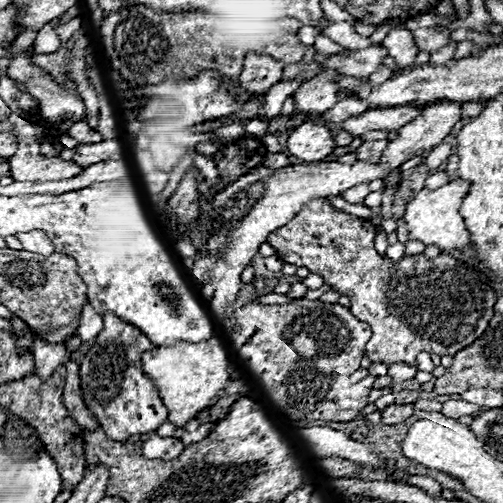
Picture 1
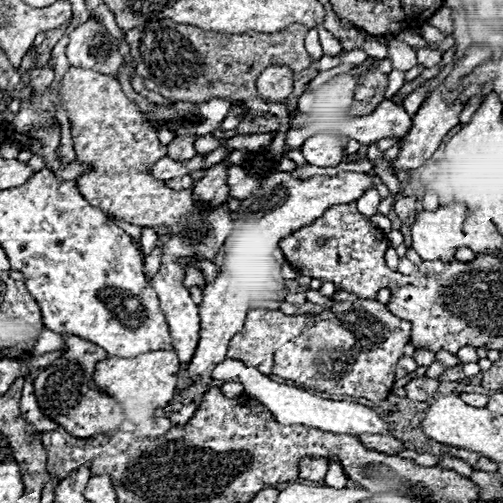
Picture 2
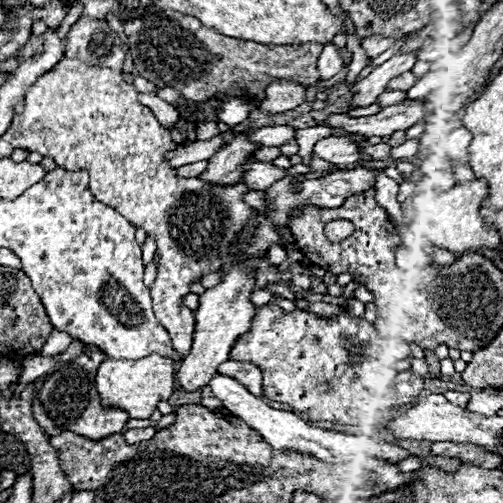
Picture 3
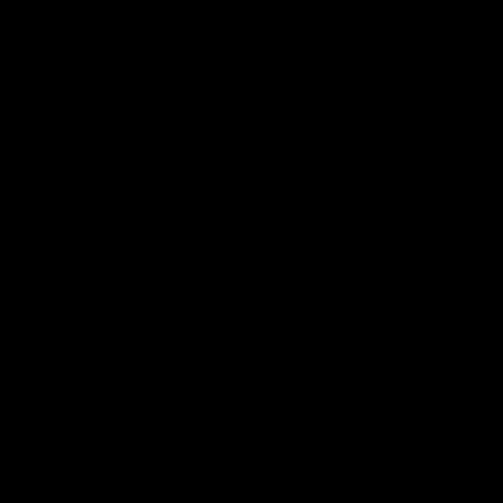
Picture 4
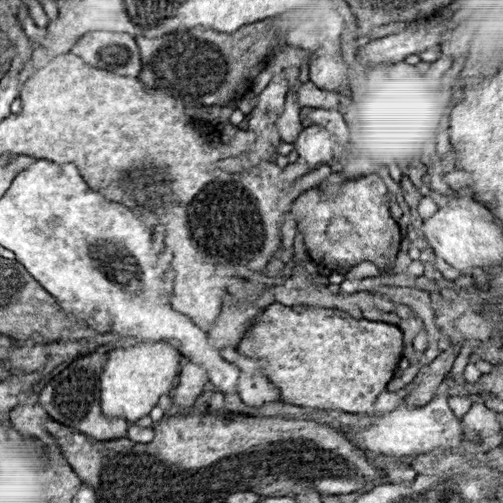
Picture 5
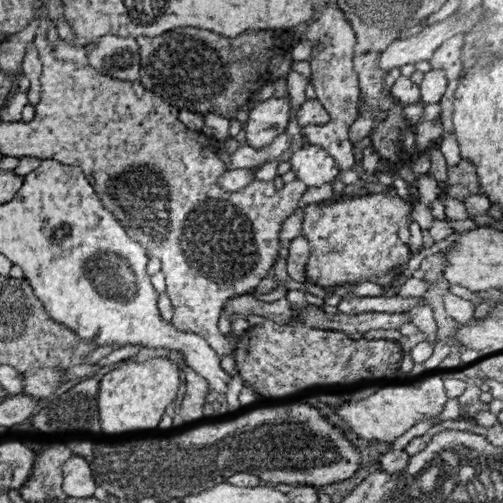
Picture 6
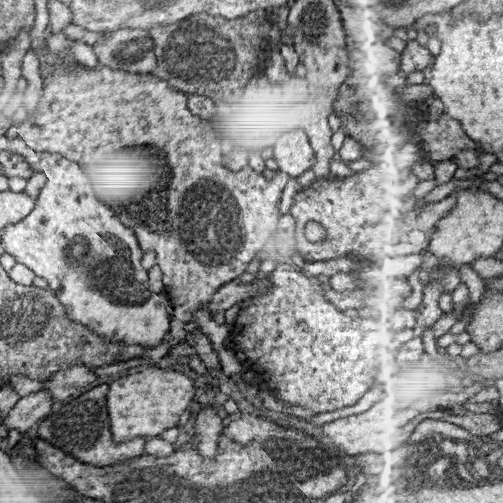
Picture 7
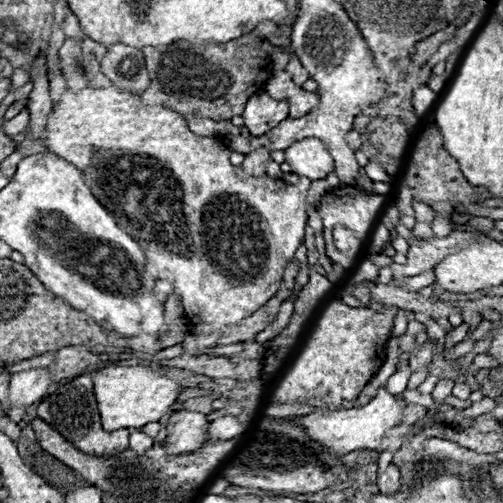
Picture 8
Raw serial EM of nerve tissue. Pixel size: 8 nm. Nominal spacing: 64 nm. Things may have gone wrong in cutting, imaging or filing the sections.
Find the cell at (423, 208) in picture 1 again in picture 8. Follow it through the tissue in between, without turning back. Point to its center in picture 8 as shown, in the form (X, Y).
(484, 267)

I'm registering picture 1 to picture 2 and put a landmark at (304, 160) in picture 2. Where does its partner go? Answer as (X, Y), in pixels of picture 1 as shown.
(284, 155)

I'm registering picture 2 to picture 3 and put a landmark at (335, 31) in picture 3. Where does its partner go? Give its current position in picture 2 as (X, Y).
(315, 14)

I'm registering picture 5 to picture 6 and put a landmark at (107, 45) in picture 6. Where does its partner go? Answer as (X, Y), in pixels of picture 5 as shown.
(102, 41)

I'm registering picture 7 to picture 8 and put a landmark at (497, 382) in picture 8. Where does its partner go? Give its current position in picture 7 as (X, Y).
(487, 368)

